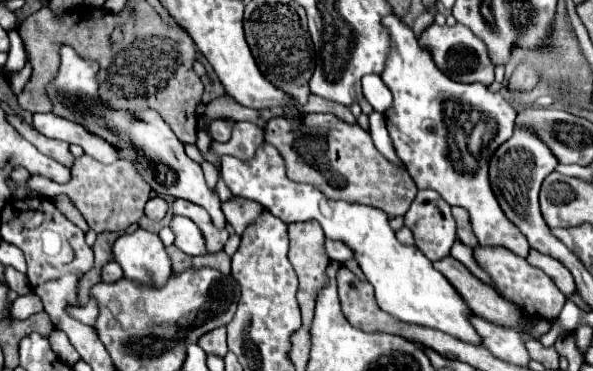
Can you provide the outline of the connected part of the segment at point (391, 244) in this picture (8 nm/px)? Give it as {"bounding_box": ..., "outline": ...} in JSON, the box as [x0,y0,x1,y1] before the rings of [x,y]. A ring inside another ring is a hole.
{"bounding_box":[221,143,481,345],"outline":[[[261,143],[255,155],[247,161],[225,155],[221,175],[237,197],[257,201],[263,209],[271,211],[287,225],[309,219],[319,221],[327,239],[341,241],[353,251],[355,261],[375,289],[375,301],[379,309],[385,313],[397,317],[399,321],[439,329],[461,341],[481,345],[473,325],[469,325],[471,309],[465,305],[465,301],[461,301],[459,293],[455,293],[449,281],[433,269],[433,263],[427,261],[419,249],[415,249],[415,245],[403,245],[397,241],[395,231],[389,227],[389,221],[385,219],[387,215],[381,209],[347,201],[333,201],[313,185],[291,181],[285,175],[283,157],[271,143]]]}

